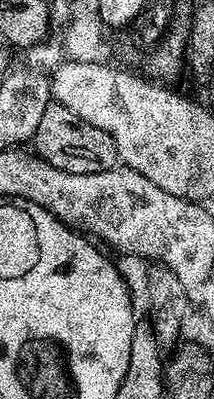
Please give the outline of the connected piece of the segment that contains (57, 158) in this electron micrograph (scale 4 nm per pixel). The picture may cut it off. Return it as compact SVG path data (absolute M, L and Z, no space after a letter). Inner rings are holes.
M55 101L48 103L46 113L42 113L42 122L39 123L34 136L35 143L35 154L47 161L54 169L62 169L66 173L78 173L79 175L102 173L113 170L118 163L118 148L110 133L98 129L98 125L90 125L90 121L82 121L82 117L78 117L78 113L70 113L70 109L66 109L66 105Z

